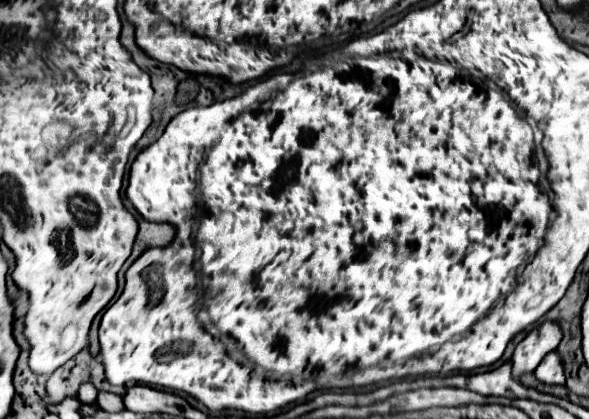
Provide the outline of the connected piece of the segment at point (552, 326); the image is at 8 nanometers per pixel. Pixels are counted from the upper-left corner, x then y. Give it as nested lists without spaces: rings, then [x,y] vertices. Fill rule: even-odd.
[[[546,320],[536,326],[514,350],[512,356],[512,374],[520,376],[524,372],[534,372],[544,356],[560,344],[562,326],[554,320]]]

